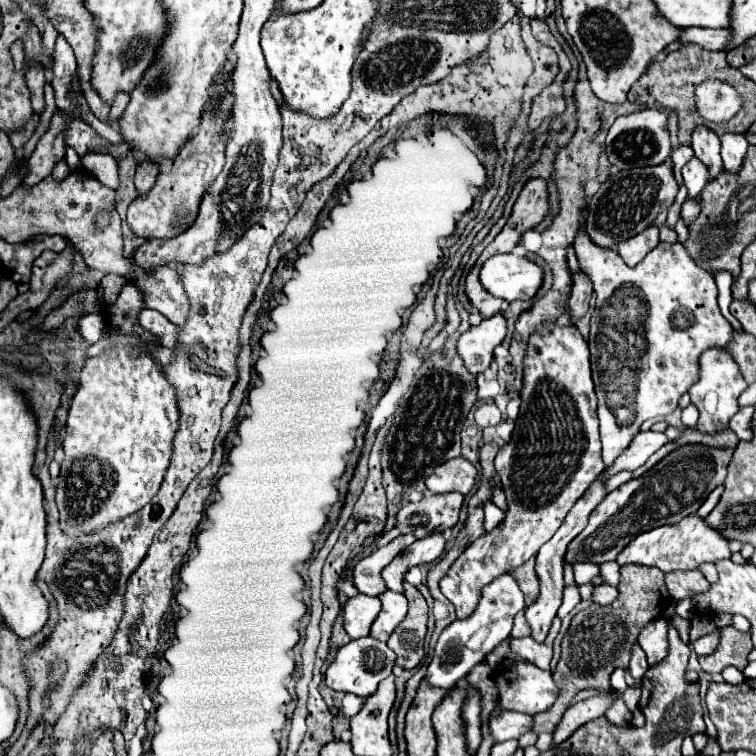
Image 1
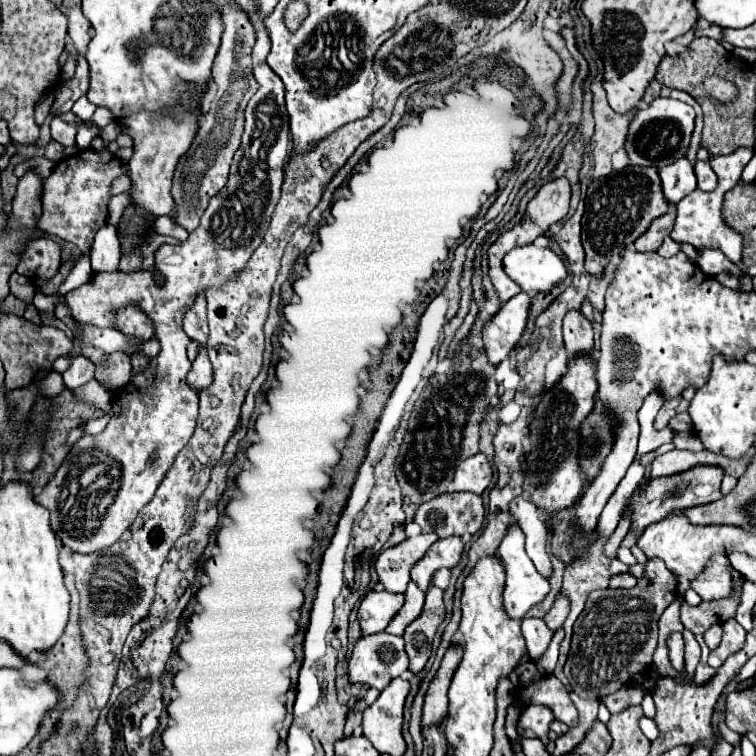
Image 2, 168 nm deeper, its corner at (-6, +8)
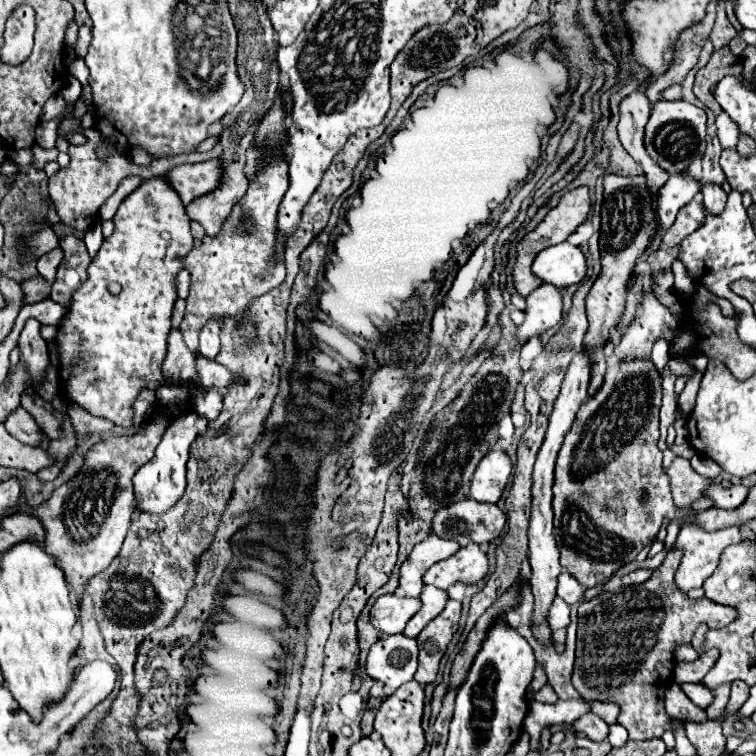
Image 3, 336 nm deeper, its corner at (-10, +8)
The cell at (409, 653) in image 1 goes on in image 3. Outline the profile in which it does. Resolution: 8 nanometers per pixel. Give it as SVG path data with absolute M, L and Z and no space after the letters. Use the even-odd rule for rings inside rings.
M448 600L442 614L438 618L434 618L418 634L416 640L418 640L418 646L420 646L420 656L418 656L420 666L418 666L418 672L416 672L414 680L420 686L426 686L426 684L436 680L440 660L442 660L454 632L458 630L460 614L462 614L462 604L456 602L456 600Z

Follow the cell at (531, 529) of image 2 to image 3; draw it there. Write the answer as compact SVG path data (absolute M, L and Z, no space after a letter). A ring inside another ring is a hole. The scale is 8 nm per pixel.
M562 572L560 580L558 580L558 596L572 606L572 604L584 600L584 586L572 574Z

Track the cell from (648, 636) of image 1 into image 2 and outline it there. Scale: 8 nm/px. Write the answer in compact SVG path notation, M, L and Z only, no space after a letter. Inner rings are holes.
M672 632L668 638L668 652L670 652L670 664L674 670L680 672L680 668L684 668L684 650L682 650L682 640L680 640L680 632Z

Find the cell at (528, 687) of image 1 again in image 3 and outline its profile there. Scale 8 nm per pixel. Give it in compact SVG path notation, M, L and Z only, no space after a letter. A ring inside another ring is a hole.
M596 714L582 716L580 720L574 722L574 728L576 728L576 732L584 732L594 742L606 740L608 738L608 732L610 732L608 730L608 724L600 716L596 716Z

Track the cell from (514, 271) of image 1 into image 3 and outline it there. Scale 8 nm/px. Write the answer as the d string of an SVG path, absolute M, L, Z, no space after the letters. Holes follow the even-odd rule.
M562 242L540 252L540 256L534 258L532 270L544 282L566 288L572 284L580 284L586 278L588 264L584 252L578 246Z

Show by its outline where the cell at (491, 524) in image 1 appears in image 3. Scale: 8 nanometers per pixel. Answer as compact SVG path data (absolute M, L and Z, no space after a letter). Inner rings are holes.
M556 596L552 608L550 608L550 628L552 628L552 614L554 614L554 630L560 630L560 628L568 628L570 624L570 606Z

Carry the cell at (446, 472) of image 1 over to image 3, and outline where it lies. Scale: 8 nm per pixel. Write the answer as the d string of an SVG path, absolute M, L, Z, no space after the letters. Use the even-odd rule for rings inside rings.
M490 450L474 472L472 486L470 486L470 498L478 502L496 504L504 488L508 486L510 476L512 476L512 462L508 454L502 450Z

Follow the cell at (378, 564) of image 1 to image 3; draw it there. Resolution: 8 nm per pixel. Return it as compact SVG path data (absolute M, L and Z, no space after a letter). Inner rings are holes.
M430 534L424 542L416 544L408 560L400 568L400 588L406 596L418 598L422 592L422 576L424 572L436 564L438 560L446 560L450 554L460 550L460 546L452 540L438 538L436 534Z

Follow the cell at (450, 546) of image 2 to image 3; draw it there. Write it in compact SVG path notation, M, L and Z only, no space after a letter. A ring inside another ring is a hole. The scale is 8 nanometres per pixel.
M468 544L460 548L448 560L434 564L424 574L424 584L448 590L452 584L478 584L488 576L488 556L480 550L478 544Z

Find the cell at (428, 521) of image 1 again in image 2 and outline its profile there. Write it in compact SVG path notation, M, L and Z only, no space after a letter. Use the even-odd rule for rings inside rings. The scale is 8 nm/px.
M446 492L424 502L414 522L422 532L436 532L440 538L476 534L484 524L482 498L470 492Z

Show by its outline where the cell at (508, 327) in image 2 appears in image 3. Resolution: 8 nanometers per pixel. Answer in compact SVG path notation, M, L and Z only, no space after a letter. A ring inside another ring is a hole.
M542 284L528 298L526 318L516 330L516 338L520 342L530 340L536 334L542 334L548 328L554 328L562 320L562 292L552 284Z

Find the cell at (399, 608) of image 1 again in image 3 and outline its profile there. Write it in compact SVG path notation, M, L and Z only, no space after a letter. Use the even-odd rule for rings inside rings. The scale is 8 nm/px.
M424 586L420 600L422 600L420 612L416 616L412 616L412 620L408 622L408 626L404 630L404 634L410 638L416 638L422 632L422 628L444 610L444 604L448 602L448 592L444 592L436 586Z

